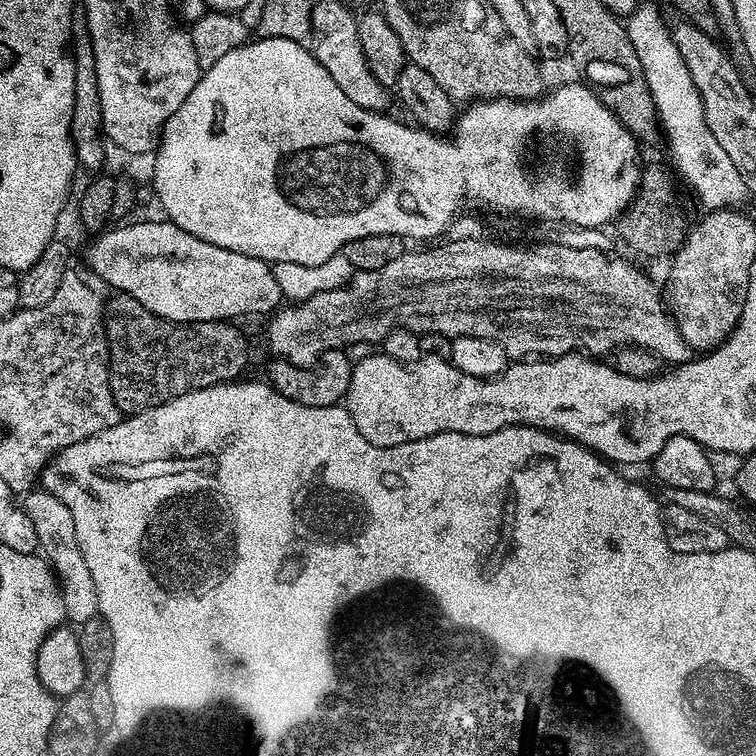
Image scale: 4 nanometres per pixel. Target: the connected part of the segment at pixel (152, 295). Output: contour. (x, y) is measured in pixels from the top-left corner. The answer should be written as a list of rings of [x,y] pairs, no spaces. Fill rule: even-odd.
[[[159,218],[160,220],[140,220],[137,224],[124,224],[121,228],[115,226],[109,227],[107,230],[99,233],[95,237],[96,240],[88,248],[88,264],[91,270],[102,280],[106,280],[112,287],[116,288],[119,293],[134,297],[139,304],[146,306],[148,310],[154,314],[158,314],[167,320],[174,322],[182,322],[189,324],[190,322],[198,322],[199,320],[227,320],[231,321],[232,316],[256,316],[259,312],[268,312],[272,314],[281,307],[282,297],[280,295],[280,286],[276,277],[273,265],[267,260],[259,260],[258,258],[250,258],[246,254],[234,254],[234,250],[222,250],[218,246],[210,246],[210,242],[202,242],[202,238],[194,238],[194,234],[186,234],[186,230],[182,230],[177,224],[172,223],[167,218]]]

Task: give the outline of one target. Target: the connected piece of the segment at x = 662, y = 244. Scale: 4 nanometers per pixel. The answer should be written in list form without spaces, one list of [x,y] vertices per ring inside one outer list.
[[[645,167],[642,172],[638,195],[630,207],[615,221],[614,229],[640,256],[671,257],[690,231],[690,222],[684,217],[684,208],[676,197],[672,176],[664,168]]]

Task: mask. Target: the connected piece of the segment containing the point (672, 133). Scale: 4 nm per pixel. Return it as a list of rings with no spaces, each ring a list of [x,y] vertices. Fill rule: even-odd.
[[[641,3],[635,11],[633,11],[626,20],[626,27],[628,30],[628,37],[630,38],[630,42],[634,46],[634,50],[638,54],[638,60],[642,63],[643,73],[646,74],[646,82],[647,86],[650,87],[651,97],[654,98],[655,108],[657,113],[657,119],[659,120],[661,129],[666,130],[666,138],[669,142],[670,152],[673,158],[676,160],[678,164],[678,168],[681,174],[688,180],[689,184],[692,186],[693,190],[699,195],[699,200],[706,206],[705,209],[713,210],[713,209],[722,209],[722,208],[734,208],[738,205],[741,205],[740,202],[744,199],[747,199],[748,196],[748,187],[742,180],[742,174],[739,173],[738,168],[734,165],[734,162],[731,161],[729,156],[727,156],[726,150],[722,148],[721,145],[717,141],[715,141],[714,134],[711,134],[709,126],[706,124],[705,120],[705,112],[702,110],[702,100],[701,96],[698,94],[697,87],[694,86],[693,78],[690,77],[690,72],[688,68],[686,68],[685,63],[682,60],[682,56],[680,52],[676,49],[675,45],[672,42],[670,37],[670,32],[668,26],[665,26],[664,20],[659,12],[659,10],[652,4],[644,4]]]

